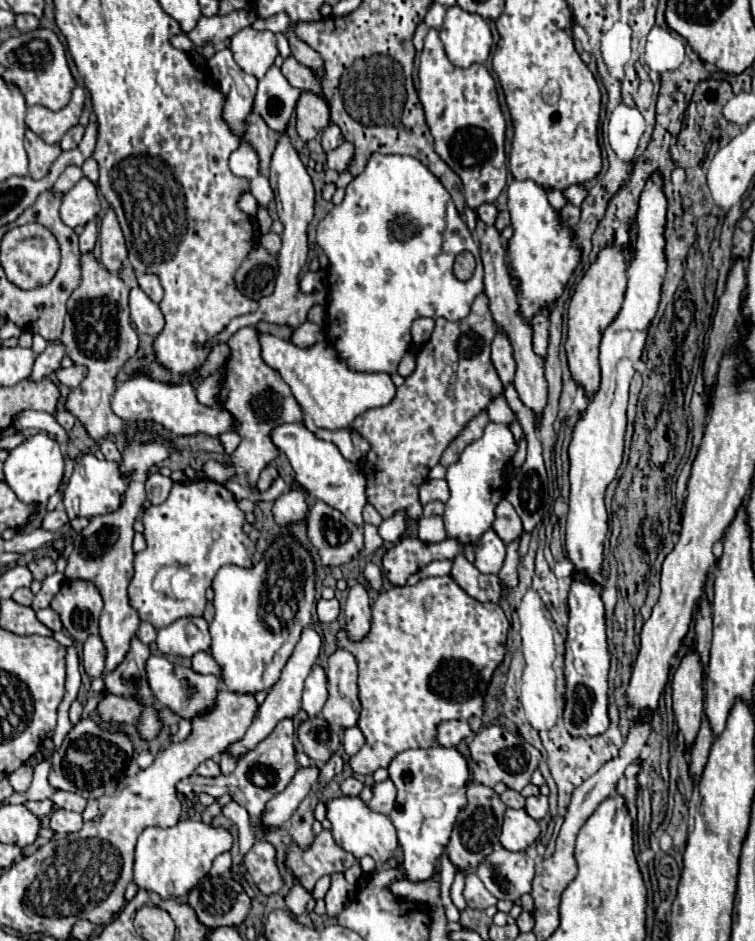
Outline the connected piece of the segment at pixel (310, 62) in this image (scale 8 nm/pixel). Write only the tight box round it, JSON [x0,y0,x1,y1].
[286,27,324,75]

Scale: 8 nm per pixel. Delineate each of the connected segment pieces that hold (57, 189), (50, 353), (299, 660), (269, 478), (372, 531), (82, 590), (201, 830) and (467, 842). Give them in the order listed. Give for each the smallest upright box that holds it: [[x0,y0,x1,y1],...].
[[52,165,82,195],[28,343,64,381],[224,627,322,761],[256,465,278,491],[359,524,383,558],[50,581,102,643],[134,819,232,899],[448,783,506,869]]

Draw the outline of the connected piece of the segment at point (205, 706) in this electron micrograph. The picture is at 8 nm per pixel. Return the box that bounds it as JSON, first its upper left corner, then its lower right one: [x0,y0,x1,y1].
[146,657,218,721]

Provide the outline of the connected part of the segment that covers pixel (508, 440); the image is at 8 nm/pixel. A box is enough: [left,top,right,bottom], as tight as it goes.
[444,423,516,543]

